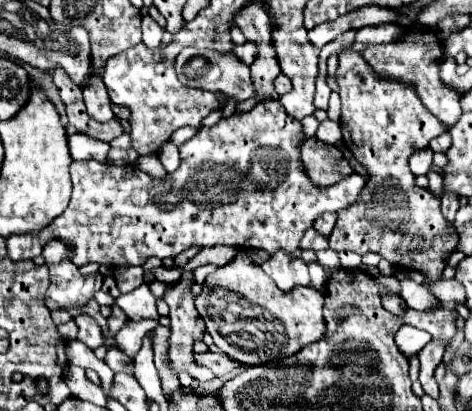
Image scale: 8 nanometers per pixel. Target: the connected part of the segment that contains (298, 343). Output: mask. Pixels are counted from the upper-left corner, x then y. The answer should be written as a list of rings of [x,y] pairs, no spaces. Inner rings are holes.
[[[239,253],[229,265],[217,269],[215,273],[211,273],[205,281],[205,285],[209,285],[211,289],[229,289],[237,295],[247,297],[249,301],[265,307],[267,311],[271,311],[271,315],[275,319],[279,319],[285,327],[285,335],[289,341],[289,353],[297,353],[299,349],[303,349],[305,345],[311,345],[315,341],[319,341],[321,337],[325,337],[325,319],[323,319],[323,295],[317,289],[307,289],[307,287],[297,287],[291,293],[283,293],[281,289],[277,289],[277,285],[261,271],[259,265],[255,265],[247,253]],[[295,333],[303,333],[299,337],[295,337]]]

